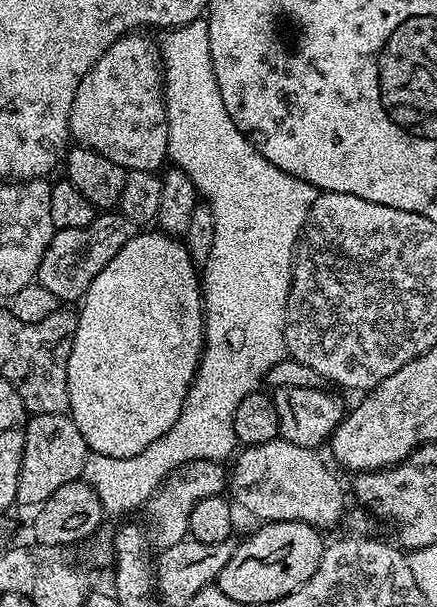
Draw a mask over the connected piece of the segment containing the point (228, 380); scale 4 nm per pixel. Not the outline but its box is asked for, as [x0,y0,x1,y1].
[83,19,319,516]

